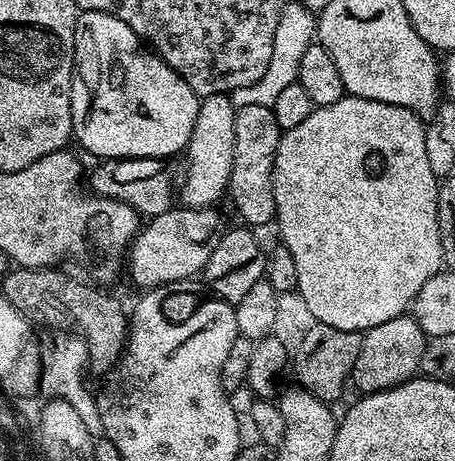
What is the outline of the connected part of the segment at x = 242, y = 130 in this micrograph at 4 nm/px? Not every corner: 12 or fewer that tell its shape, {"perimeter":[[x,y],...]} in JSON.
{"perimeter":[[240,106],[228,200],[245,224],[276,217],[273,108]]}

